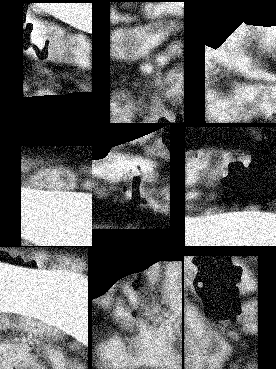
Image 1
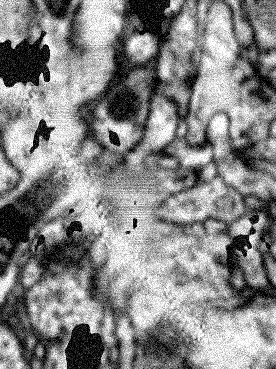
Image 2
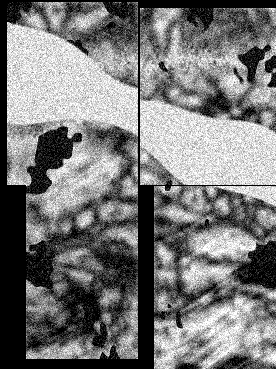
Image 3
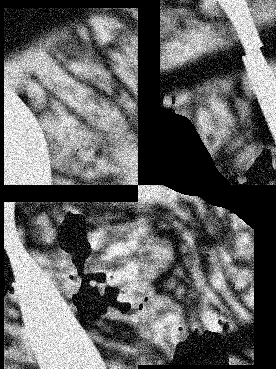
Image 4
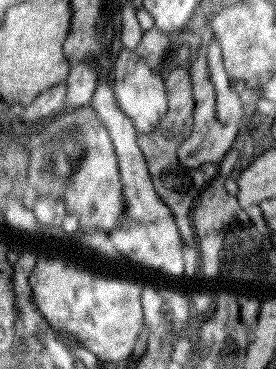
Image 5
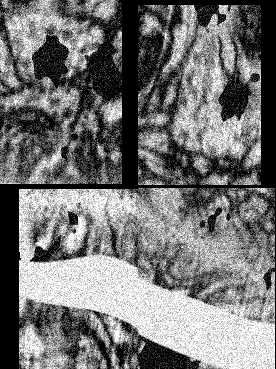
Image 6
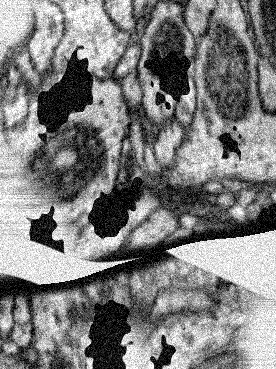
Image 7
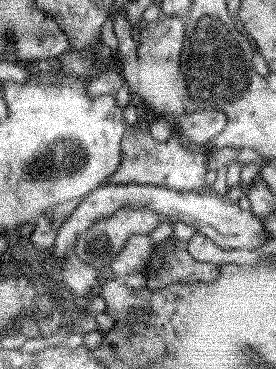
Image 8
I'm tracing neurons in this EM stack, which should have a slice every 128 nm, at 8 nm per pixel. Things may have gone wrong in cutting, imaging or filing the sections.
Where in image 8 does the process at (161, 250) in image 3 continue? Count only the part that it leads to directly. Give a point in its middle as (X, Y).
(182, 231)

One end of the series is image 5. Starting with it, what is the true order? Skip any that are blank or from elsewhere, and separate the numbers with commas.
5, 1, 4, 2, 6, 7, 8, 3

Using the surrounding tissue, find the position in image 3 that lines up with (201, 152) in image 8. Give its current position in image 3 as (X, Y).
(227, 113)

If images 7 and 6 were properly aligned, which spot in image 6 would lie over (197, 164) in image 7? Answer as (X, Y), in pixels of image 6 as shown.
(176, 136)

